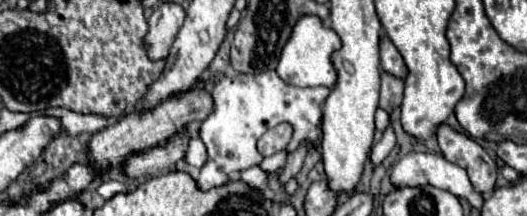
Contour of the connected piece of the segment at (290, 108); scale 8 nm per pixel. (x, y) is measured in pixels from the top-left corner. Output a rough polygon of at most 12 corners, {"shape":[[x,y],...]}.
{"shape":[[273,71],[213,83],[197,187],[259,165],[255,141],[293,127],[287,151],[321,143],[331,87],[291,87]]}

